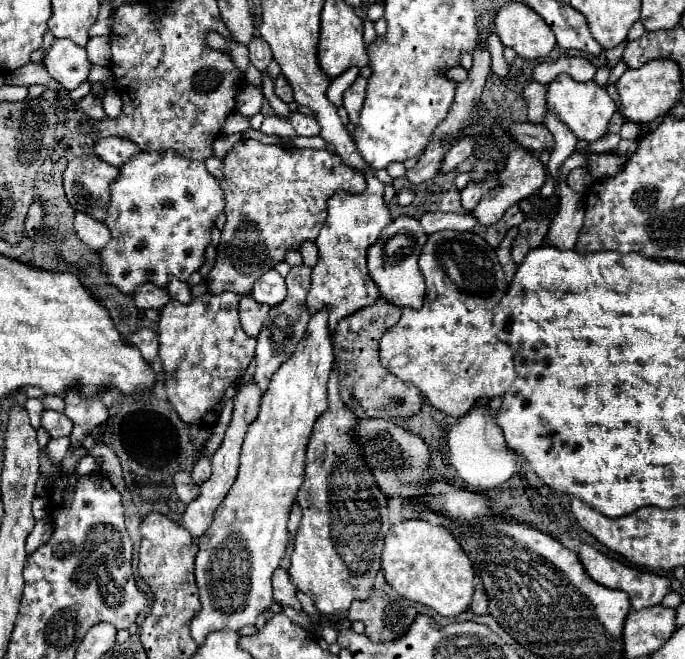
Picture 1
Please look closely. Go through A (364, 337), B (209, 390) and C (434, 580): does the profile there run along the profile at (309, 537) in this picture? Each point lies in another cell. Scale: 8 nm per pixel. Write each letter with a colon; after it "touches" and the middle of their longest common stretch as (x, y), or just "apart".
A: touches (341, 397)
B: apart
C: touches (382, 546)

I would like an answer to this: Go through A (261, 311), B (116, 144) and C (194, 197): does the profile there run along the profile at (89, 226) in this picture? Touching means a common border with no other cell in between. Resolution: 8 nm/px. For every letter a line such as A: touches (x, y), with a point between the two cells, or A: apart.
A: apart
B: apart
C: touches (109, 239)

